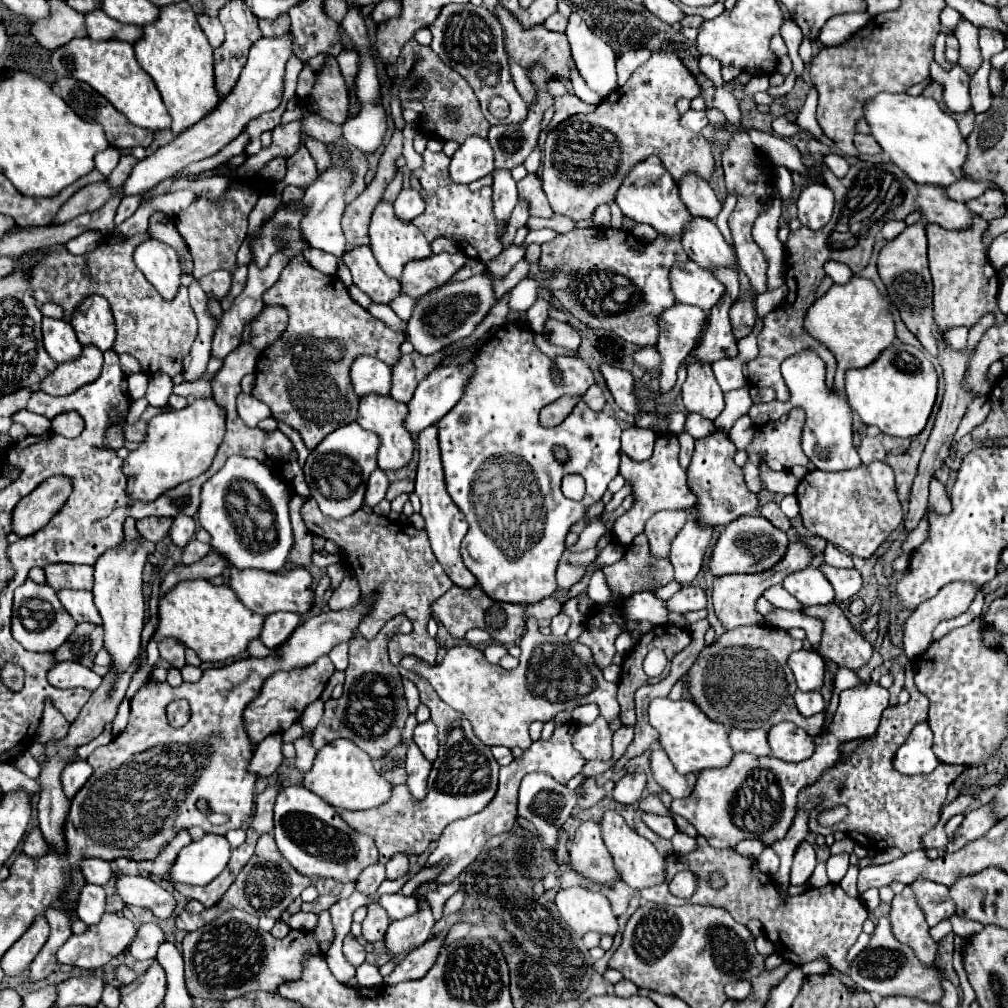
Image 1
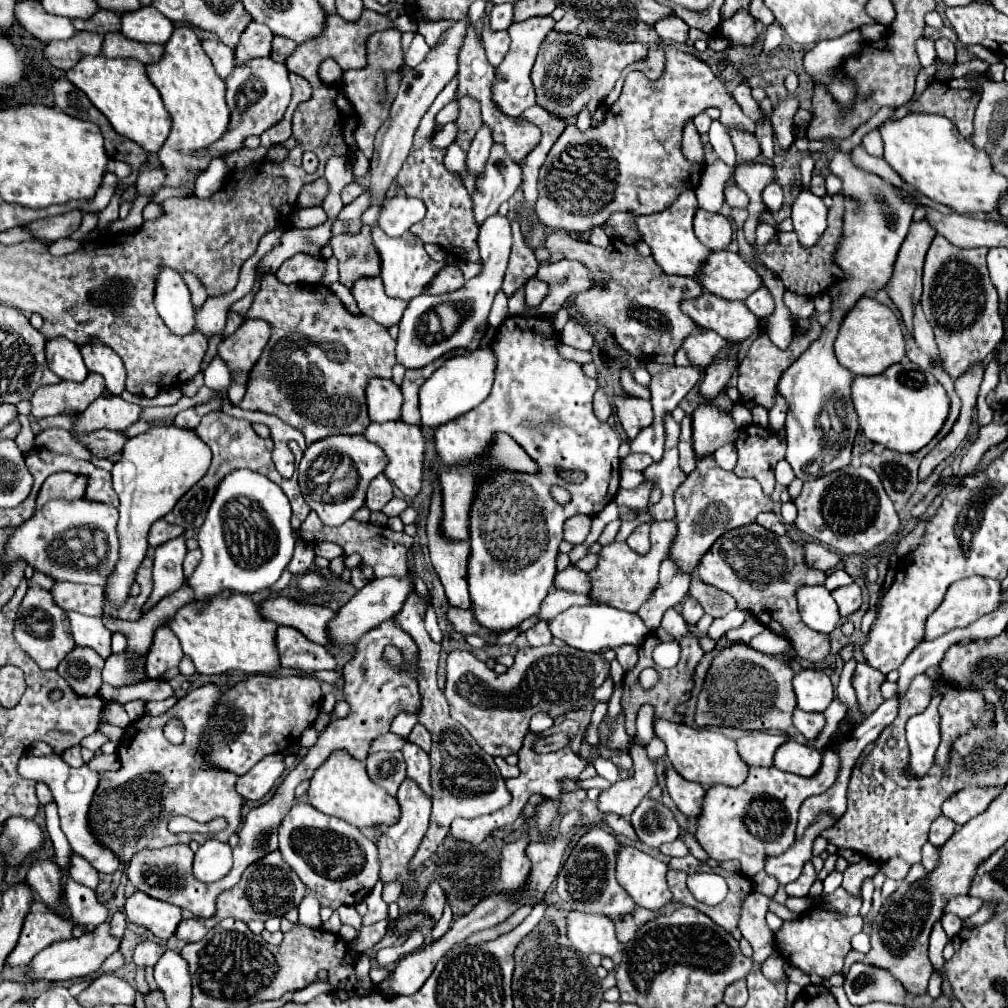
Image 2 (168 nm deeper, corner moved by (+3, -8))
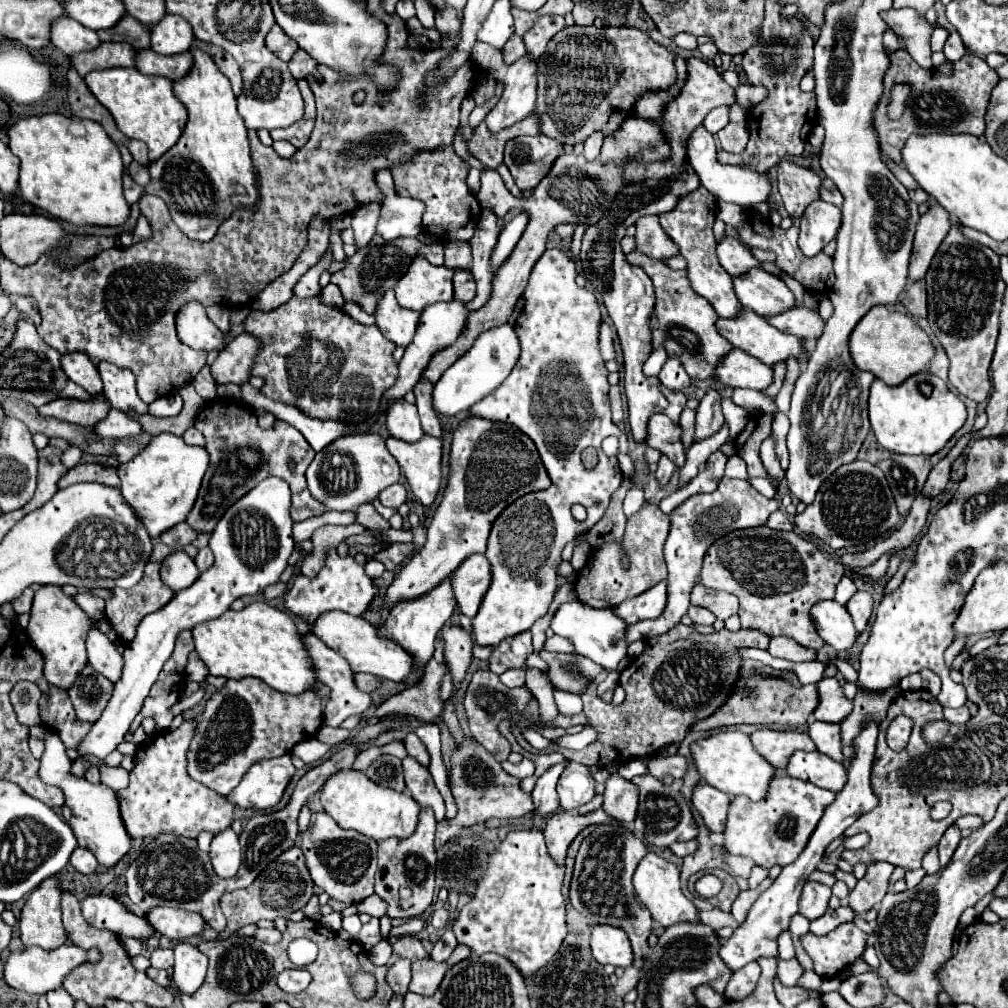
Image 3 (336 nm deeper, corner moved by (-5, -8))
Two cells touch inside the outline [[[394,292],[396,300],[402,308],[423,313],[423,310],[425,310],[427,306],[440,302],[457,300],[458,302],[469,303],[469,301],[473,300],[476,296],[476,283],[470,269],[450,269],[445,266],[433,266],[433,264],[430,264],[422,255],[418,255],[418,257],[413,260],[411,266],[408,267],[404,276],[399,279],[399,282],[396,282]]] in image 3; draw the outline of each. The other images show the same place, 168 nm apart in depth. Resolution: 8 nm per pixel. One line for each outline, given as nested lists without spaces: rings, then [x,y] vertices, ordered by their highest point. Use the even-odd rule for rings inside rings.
[[[422,255],[416,257],[395,285],[395,297],[402,308],[423,313],[427,306],[454,300],[454,269],[433,266]]]
[[[454,269],[454,300],[469,303],[476,296],[476,283],[470,269]]]

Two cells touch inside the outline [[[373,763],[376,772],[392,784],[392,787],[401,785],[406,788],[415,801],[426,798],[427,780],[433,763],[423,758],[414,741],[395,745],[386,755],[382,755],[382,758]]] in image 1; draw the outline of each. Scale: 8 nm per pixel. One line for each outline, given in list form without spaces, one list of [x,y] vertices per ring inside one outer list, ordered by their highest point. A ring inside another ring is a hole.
[[[409,741],[407,749],[407,757],[405,769],[407,772],[407,780],[404,788],[411,794],[411,798],[415,801],[424,800],[427,796],[427,780],[430,775],[433,763],[423,758],[422,752],[414,744]]]
[[[401,742],[391,748],[382,758],[373,761],[374,769],[382,778],[386,779],[392,787],[401,785],[404,787],[407,780],[405,762],[407,757],[408,743]]]

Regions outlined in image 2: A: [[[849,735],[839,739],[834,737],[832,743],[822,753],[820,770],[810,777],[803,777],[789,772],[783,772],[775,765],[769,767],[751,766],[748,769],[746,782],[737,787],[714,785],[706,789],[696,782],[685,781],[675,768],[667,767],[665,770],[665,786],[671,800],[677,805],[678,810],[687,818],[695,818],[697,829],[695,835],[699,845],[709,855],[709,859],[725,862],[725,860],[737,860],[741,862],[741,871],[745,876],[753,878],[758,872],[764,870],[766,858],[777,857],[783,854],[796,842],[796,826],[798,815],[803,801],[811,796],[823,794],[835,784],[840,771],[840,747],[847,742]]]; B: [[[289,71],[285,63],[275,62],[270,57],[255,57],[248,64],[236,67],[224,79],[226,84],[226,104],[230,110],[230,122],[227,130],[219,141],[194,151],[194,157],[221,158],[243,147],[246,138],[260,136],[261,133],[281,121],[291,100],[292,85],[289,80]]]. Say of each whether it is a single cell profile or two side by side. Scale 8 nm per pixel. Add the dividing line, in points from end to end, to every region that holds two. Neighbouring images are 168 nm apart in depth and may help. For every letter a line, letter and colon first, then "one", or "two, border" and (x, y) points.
A: two, border (706, 789), (702, 797), (700, 811), (695, 818)
B: one

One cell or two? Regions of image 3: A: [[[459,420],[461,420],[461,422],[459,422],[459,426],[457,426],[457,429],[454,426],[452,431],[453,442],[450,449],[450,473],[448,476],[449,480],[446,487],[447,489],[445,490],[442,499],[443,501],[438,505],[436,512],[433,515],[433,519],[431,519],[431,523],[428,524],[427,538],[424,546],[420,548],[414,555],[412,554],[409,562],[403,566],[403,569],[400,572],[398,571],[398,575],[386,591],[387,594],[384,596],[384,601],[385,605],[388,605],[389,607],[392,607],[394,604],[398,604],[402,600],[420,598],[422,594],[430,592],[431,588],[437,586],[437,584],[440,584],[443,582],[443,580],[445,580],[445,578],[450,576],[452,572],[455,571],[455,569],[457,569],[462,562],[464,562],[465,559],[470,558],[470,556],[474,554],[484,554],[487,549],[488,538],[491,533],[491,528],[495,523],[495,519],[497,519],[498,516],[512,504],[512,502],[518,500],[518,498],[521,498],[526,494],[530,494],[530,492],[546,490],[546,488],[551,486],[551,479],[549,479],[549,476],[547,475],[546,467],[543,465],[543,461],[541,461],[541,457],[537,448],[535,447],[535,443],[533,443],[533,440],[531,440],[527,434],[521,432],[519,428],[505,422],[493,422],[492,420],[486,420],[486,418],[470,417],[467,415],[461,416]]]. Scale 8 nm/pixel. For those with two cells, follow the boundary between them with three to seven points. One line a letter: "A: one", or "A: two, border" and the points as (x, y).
A: one

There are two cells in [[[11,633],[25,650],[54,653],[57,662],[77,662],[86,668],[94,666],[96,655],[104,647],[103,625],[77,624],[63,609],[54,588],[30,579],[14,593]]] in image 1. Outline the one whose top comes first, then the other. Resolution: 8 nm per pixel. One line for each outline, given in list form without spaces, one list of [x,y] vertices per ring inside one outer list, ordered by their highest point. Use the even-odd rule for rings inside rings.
[[[26,580],[14,593],[11,633],[30,652],[54,653],[74,632],[77,622],[63,609],[57,592],[48,583],[36,584]]]
[[[77,624],[66,642],[54,652],[57,662],[77,662],[92,668],[98,652],[104,647],[103,625]]]

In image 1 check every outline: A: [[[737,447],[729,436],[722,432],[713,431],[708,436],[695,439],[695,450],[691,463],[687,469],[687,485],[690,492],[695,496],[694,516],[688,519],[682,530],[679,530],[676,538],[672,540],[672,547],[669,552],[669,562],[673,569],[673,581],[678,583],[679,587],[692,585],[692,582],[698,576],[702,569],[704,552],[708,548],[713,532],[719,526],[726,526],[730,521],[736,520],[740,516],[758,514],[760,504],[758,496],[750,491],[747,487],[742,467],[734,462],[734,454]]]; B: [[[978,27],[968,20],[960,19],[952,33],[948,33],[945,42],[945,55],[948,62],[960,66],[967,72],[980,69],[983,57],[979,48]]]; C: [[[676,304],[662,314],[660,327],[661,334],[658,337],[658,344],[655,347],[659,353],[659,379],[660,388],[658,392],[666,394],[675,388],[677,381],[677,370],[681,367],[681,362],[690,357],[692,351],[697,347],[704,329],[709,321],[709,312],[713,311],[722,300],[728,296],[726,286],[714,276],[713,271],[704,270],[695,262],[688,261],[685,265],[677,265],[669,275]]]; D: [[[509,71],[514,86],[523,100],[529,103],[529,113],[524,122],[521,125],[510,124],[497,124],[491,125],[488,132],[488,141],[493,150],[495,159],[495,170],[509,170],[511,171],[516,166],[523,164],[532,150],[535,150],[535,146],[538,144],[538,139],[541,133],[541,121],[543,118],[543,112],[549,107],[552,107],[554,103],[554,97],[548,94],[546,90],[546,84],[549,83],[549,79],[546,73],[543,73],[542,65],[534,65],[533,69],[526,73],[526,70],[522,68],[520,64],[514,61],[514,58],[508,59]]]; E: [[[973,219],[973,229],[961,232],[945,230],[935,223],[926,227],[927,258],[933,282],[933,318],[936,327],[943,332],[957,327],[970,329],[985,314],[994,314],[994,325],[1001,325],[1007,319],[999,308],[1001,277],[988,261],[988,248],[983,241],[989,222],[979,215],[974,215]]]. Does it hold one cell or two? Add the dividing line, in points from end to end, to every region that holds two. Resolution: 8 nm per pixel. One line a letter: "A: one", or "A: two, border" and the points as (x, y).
A: two, border (694, 516), (694, 520), (700, 526), (713, 530)
B: two, border (952, 33), (958, 42), (957, 64)
C: two, border (676, 303), (695, 305), (708, 313)
D: two, border (528, 74), (528, 79), (535, 89), (536, 95), (535, 100), (530, 104)
E: one

